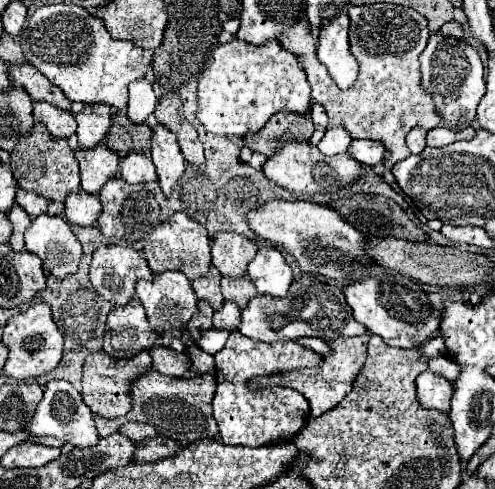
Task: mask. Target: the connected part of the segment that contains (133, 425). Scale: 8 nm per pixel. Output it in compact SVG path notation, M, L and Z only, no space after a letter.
M128 422L128 424L120 426L118 432L124 434L126 438L130 438L132 442L140 442L140 440L146 440L146 438L154 438L154 436L158 436L156 430L154 430L150 424L138 424L138 422Z

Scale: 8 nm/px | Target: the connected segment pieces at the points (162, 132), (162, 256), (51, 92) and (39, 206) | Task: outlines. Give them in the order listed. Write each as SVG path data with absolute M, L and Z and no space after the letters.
M156 124L152 128L150 152L158 172L158 184L162 192L168 196L172 192L172 186L180 180L186 166L182 150L178 148L178 142L176 142L176 134L166 126Z
M184 212L172 214L166 222L160 222L148 236L144 244L144 254L148 260L148 266L158 274L162 270L180 270L190 280L200 278L208 272L212 260L210 260L210 238L202 224L186 216Z
M6 62L8 64L8 76L18 82L32 100L36 102L52 102L54 106L60 106L64 110L70 110L70 100L60 92L58 86L52 86L36 68L32 68L28 62Z
M16 190L16 202L28 212L30 218L36 218L40 214L46 214L46 206L48 206L48 200L40 194L32 194L32 192L26 192L26 190Z

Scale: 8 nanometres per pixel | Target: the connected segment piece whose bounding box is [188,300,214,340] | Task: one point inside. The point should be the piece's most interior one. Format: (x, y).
(202, 320)

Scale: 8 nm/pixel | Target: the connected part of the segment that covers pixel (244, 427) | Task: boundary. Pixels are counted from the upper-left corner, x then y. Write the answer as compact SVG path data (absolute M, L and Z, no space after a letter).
M232 332L226 348L216 356L216 394L212 400L212 414L220 428L220 438L224 444L242 446L264 446L292 440L296 432L304 426L310 414L308 400L292 388L264 388L250 392L248 382L254 376L276 374L282 370L296 370L302 366L318 366L320 354L300 346L298 342L256 342L240 332Z

